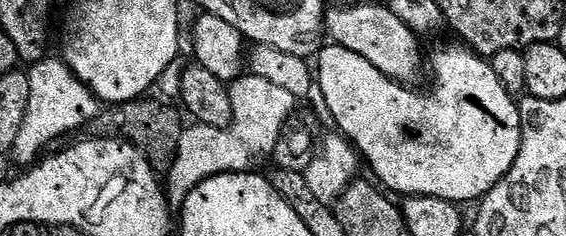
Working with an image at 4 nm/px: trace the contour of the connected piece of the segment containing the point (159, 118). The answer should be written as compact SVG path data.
M142 97L139 99L132 99L130 103L114 103L106 106L104 109L98 110L97 115L91 124L91 135L94 139L120 139L127 143L132 143L135 147L140 147L142 153L149 158L150 163L158 172L168 172L176 159L176 150L179 149L179 141L183 130L183 123L181 123L182 112L176 111L168 102L160 101L156 103L155 100L149 99L153 97Z

